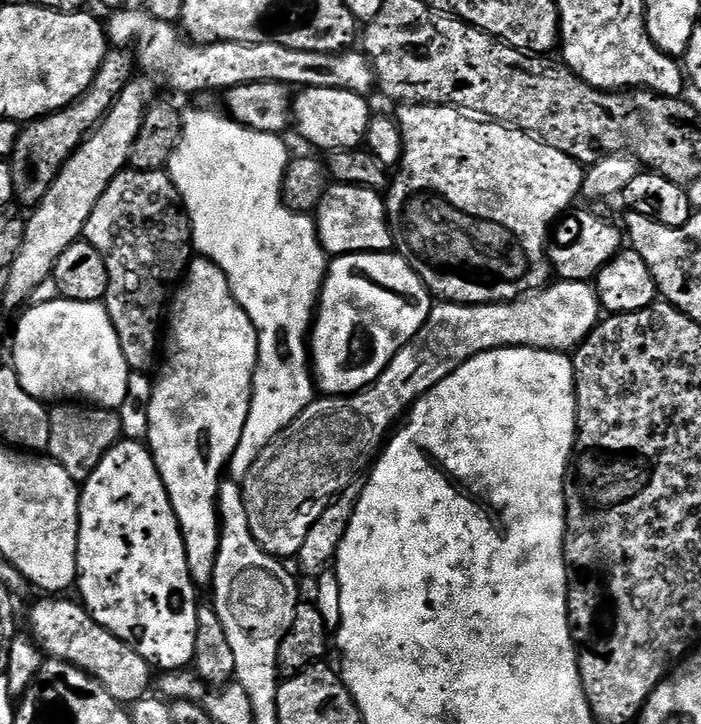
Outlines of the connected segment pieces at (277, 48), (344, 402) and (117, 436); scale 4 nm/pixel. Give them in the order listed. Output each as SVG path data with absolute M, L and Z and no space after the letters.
M117 9L109 16L111 18L106 22L109 41L115 47L132 47L137 65L143 71L145 68L149 77L157 81L165 80L176 92L223 93L234 86L246 86L250 82L286 84L296 90L329 88L361 94L368 94L371 88L377 87L372 62L360 50L290 50L290 46L282 46L276 38L198 44L189 40L175 23L154 18L143 10Z
M557 279L538 292L530 292L527 296L497 304L437 303L426 318L422 330L418 330L415 338L402 346L398 354L394 354L390 366L376 379L375 384L363 388L361 392L353 392L351 396L321 395L310 406L306 406L306 410L302 410L302 414L298 414L298 418L294 418L294 422L286 426L284 432L276 435L262 449L252 469L242 476L246 515L253 535L265 551L273 556L299 557L310 528L336 502L337 496L369 471L382 445L401 423L405 413L420 397L438 386L442 378L454 374L454 370L458 370L458 366L462 366L470 358L495 348L542 348L551 352L571 353L588 339L588 335L596 329L601 319L600 297L591 283L582 280Z
M84 402L57 403L49 411L48 417L50 418L50 442L46 449L47 455L57 460L62 470L66 470L66 474L70 474L77 482L90 478L98 462L102 462L107 452L115 444L120 443L124 431L119 411L89 406Z

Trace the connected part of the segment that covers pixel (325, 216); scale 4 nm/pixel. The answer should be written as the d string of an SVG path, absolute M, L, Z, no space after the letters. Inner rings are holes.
M329 183L326 194L314 213L316 233L320 235L320 244L329 257L349 256L352 252L391 252L394 248L392 225L388 223L388 205L381 193L369 188Z

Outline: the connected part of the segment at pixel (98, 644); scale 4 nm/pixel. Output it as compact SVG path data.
M66 598L44 599L48 600L40 600L32 608L30 632L49 657L63 658L73 664L79 664L81 668L98 677L108 693L122 705L131 706L149 695L148 687L151 684L153 687L154 684L153 665L142 659L126 642L110 634L110 630L98 626L98 622L83 603L75 599L62 600Z

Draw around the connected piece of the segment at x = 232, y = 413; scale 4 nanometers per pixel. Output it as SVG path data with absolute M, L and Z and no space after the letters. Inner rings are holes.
M193 259L170 301L170 327L166 332L162 363L158 368L160 377L155 377L152 385L146 443L172 499L174 514L184 535L184 545L187 546L187 564L192 581L202 588L213 583L222 525L220 479L228 463L231 460L233 463L240 451L242 430L246 430L246 418L250 414L252 383L259 357L260 334L250 314L237 302L226 274L213 260Z

